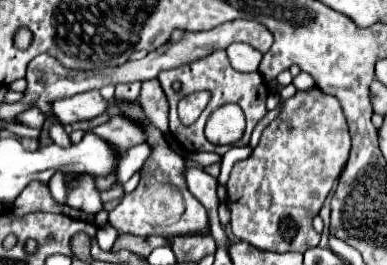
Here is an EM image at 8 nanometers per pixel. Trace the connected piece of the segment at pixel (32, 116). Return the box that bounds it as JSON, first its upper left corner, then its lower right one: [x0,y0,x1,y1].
[18,108,44,128]

